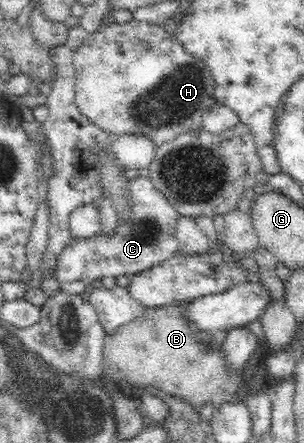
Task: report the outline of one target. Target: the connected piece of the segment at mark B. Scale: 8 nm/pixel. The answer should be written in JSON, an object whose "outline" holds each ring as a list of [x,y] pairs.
{"outline":[[[173,300],[165,305],[145,308],[138,318],[106,334],[102,345],[104,376],[123,388],[127,384],[141,388],[157,387],[181,398],[197,411],[203,405],[218,408],[225,403],[246,404],[247,397],[266,390],[268,396],[273,381],[267,376],[261,358],[251,359],[234,371],[227,364],[223,345],[213,345],[213,332],[201,330],[189,320],[187,309],[193,300]]]}

